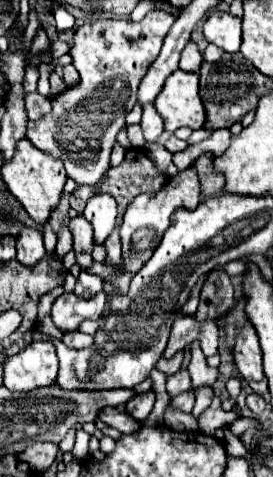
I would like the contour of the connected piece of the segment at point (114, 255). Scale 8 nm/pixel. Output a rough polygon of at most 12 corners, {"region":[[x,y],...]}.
{"region":[[118,229],[104,241],[108,251],[106,263],[120,261],[120,235]]}

